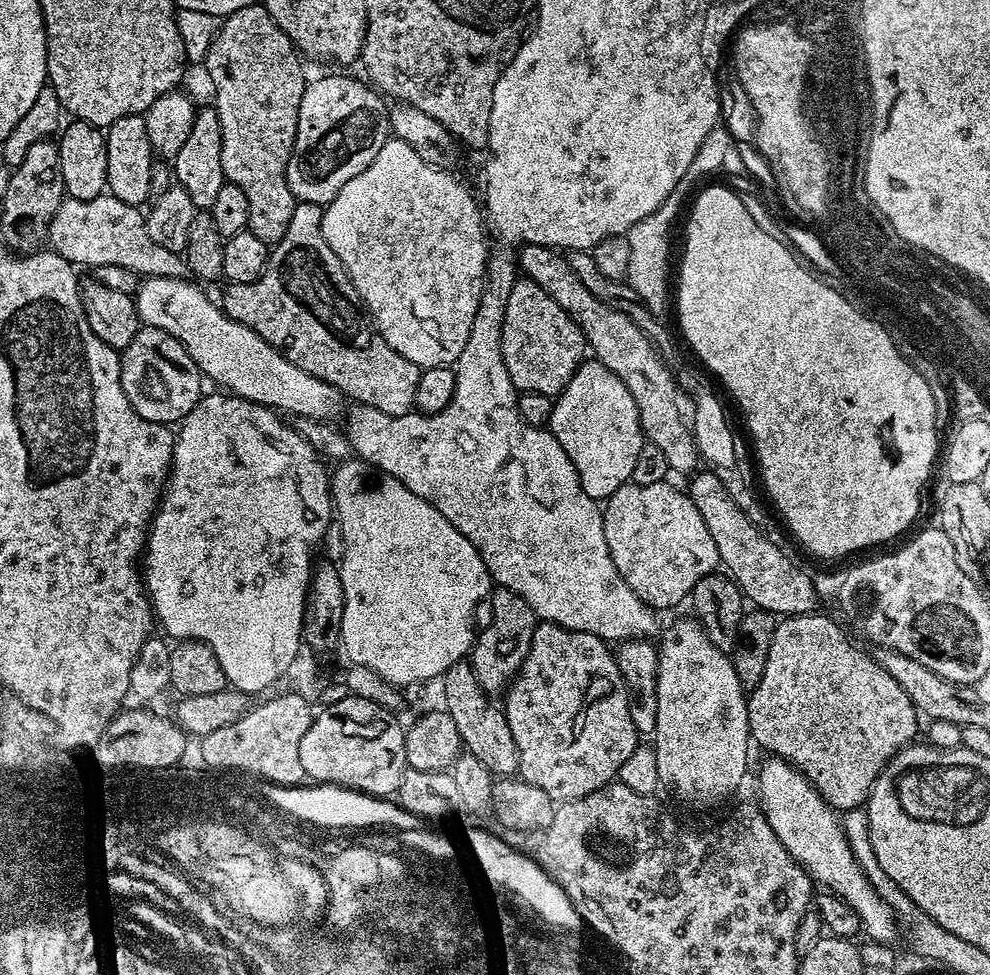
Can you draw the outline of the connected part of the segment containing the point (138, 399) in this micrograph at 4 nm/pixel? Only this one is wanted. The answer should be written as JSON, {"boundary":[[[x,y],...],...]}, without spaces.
{"boundary":[[[141,326],[134,334],[134,342],[120,352],[120,381],[122,390],[133,410],[155,424],[179,425],[194,410],[202,395],[202,373],[186,354],[186,346],[166,330]]]}

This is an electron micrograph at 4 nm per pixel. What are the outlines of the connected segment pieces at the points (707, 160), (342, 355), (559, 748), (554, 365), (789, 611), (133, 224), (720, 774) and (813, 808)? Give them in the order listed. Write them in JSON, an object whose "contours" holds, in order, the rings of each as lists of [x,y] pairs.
{"contours":[[[[717,126],[702,138],[702,144],[698,146],[698,154],[694,154],[694,162],[690,162],[690,170],[682,174],[682,182],[674,186],[670,198],[662,202],[654,214],[642,218],[626,234],[630,242],[630,266],[626,277],[627,283],[632,285],[636,291],[641,304],[652,313],[653,316],[663,317],[663,312],[670,308],[670,284],[668,288],[668,255],[672,252],[672,223],[676,220],[676,215],[680,212],[680,207],[689,203],[694,189],[701,183],[703,176],[708,176],[711,172],[716,172],[724,164],[724,159],[728,156],[728,151],[734,147],[734,139],[727,127]]],[[[299,201],[294,214],[290,214],[286,234],[269,251],[264,273],[253,284],[228,284],[225,287],[222,299],[224,313],[250,326],[250,330],[270,342],[270,346],[294,362],[294,366],[334,386],[347,399],[349,396],[349,401],[374,406],[391,416],[413,411],[422,370],[414,362],[406,362],[406,358],[402,358],[402,354],[391,348],[376,331],[354,282],[348,277],[348,271],[342,266],[338,254],[326,246],[326,238],[322,238],[323,217],[321,205]]],[[[537,623],[530,650],[503,697],[502,711],[518,746],[519,779],[546,790],[553,802],[586,798],[619,777],[622,762],[638,747],[638,733],[630,718],[630,693],[621,678],[613,649],[594,634]]],[[[517,279],[514,290],[510,290],[510,302],[504,305],[506,318],[502,326],[502,354],[506,362],[506,370],[514,382],[517,393],[533,392],[553,398],[559,396],[586,359],[584,332],[579,324],[575,324],[568,317],[566,310],[562,310],[562,306],[558,306],[558,302],[554,302],[554,298],[550,298],[550,294],[546,294],[546,290],[542,290],[542,286],[538,286],[533,280]]],[[[711,470],[697,471],[691,477],[692,485],[686,488],[688,496],[698,506],[698,514],[706,522],[706,530],[710,530],[710,538],[718,546],[721,565],[726,569],[727,575],[736,581],[740,591],[749,601],[752,600],[757,609],[775,614],[777,617],[806,616],[817,611],[816,608],[816,584],[771,540],[760,533],[761,529],[740,509],[740,505],[734,502],[734,498],[728,494],[726,486],[716,477]]],[[[105,194],[89,200],[73,200],[65,198],[57,208],[57,212],[48,224],[47,243],[51,251],[57,252],[62,258],[66,258],[74,266],[85,264],[89,270],[95,270],[102,266],[126,266],[126,270],[136,273],[137,277],[150,276],[179,276],[186,272],[184,257],[181,253],[166,250],[166,246],[158,246],[154,238],[150,238],[148,221],[145,213],[135,204],[127,204],[111,194]]],[[[695,619],[680,620],[677,624],[672,624],[664,632],[664,641],[659,641],[658,651],[660,661],[658,662],[658,722],[654,733],[654,747],[658,758],[658,778],[661,785],[672,792],[677,792],[684,800],[693,800],[696,804],[716,804],[719,800],[724,800],[740,783],[744,780],[744,775],[748,772],[748,748],[750,749],[750,737],[748,735],[748,696],[746,690],[740,684],[738,674],[732,665],[732,657],[723,648],[719,648],[715,642],[708,637],[706,629]]],[[[773,755],[764,759],[768,760],[760,764],[760,773],[756,776],[755,799],[764,811],[766,822],[770,822],[770,830],[778,834],[778,842],[786,846],[788,853],[807,870],[819,887],[820,884],[824,887],[821,889],[853,908],[860,919],[863,935],[869,941],[892,944],[898,929],[897,918],[878,890],[874,890],[862,866],[854,858],[836,809],[821,798],[818,790],[793,764],[787,764],[785,760]]]]}

